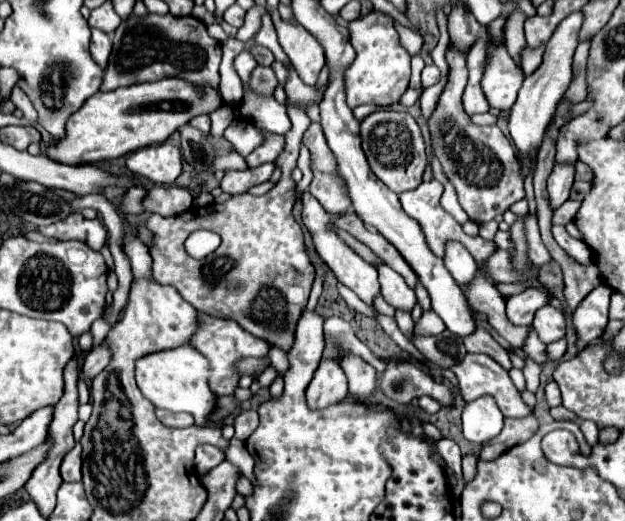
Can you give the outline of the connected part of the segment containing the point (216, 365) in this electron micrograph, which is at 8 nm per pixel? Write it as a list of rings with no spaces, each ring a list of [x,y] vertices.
[[[200,313],[200,331],[192,335],[190,343],[196,351],[200,351],[210,361],[210,377],[208,385],[218,395],[232,395],[238,387],[238,375],[234,373],[234,361],[240,357],[262,357],[268,353],[268,343],[256,339],[256,335],[248,335],[244,327],[240,327],[234,319],[216,319],[208,313]]]

